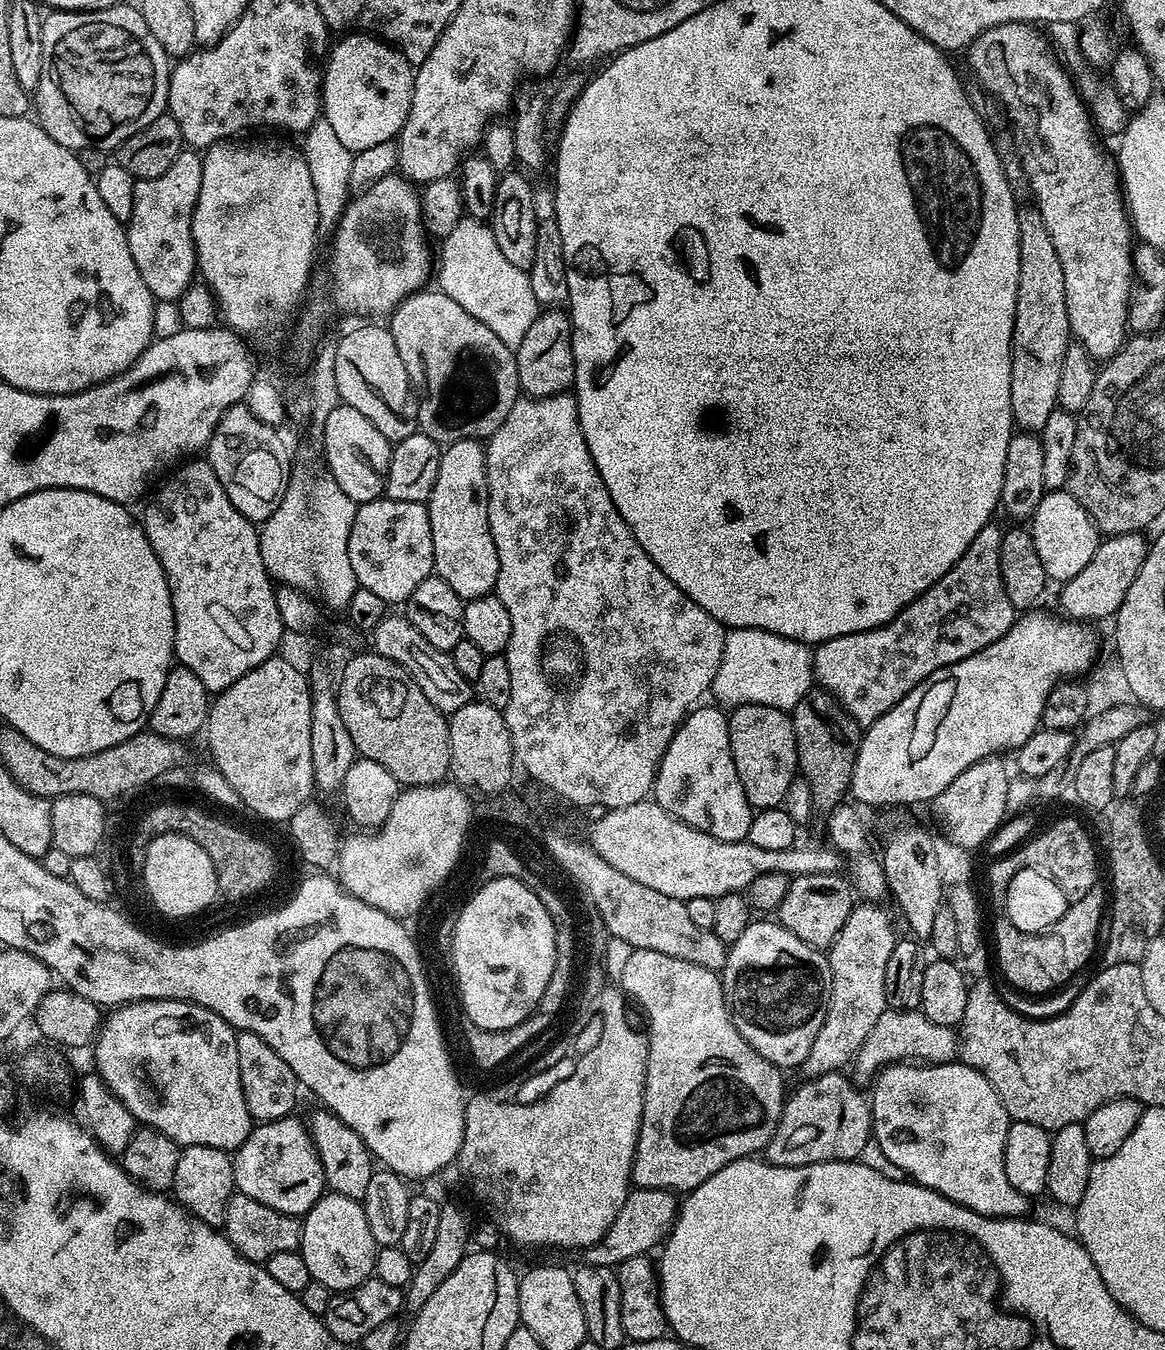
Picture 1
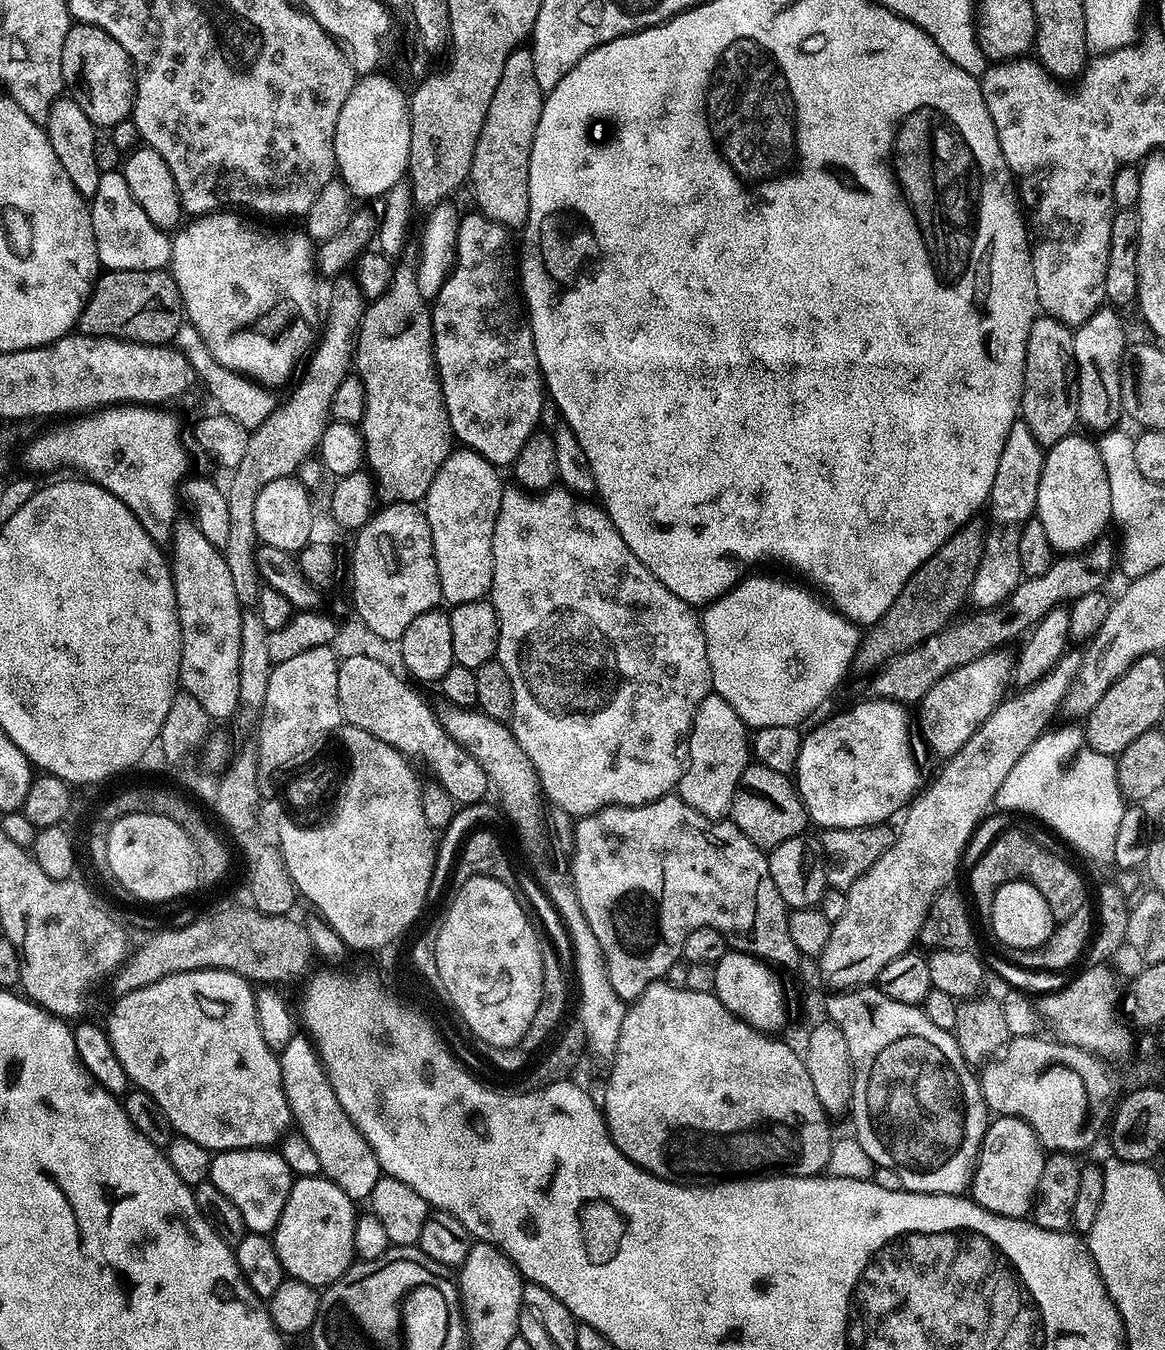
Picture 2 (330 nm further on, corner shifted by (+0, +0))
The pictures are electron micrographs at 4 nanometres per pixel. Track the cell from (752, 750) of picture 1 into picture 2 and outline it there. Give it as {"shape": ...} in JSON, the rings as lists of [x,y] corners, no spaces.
{"shape":[[[759,762],[749,763],[740,776],[730,809],[732,823],[750,838],[758,847],[771,850],[777,848],[786,838],[794,838],[809,827],[808,809],[800,800],[796,785],[787,775]]]}

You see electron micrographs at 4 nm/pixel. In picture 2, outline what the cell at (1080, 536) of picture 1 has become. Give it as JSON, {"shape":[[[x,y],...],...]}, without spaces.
{"shape":[[[1081,434],[1062,438],[1044,454],[1042,478],[1038,482],[1038,502],[1035,519],[1042,522],[1046,538],[1060,554],[1075,554],[1091,548],[1110,528],[1110,482],[1106,478],[1106,466],[1102,466],[1097,441],[1087,440]]]}

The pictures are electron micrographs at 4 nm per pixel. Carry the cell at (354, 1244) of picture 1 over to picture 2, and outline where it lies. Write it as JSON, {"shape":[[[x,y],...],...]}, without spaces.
{"shape":[[[323,1175],[318,1176],[302,1176],[292,1181],[292,1189],[290,1190],[290,1198],[286,1198],[286,1206],[282,1210],[282,1218],[278,1218],[278,1226],[276,1231],[271,1233],[272,1245],[276,1248],[278,1258],[282,1262],[285,1273],[293,1280],[301,1280],[307,1284],[314,1285],[318,1290],[332,1284],[342,1275],[347,1268],[352,1267],[354,1263],[354,1226],[356,1225],[356,1217],[358,1215],[357,1205],[346,1194],[342,1194],[342,1190],[338,1190],[338,1186],[334,1186],[334,1182],[324,1179]]]}

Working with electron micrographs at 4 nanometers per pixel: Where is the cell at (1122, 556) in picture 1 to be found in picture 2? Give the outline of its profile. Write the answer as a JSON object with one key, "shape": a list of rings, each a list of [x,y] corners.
{"shape":[[[1008,650],[988,652],[984,656],[974,658],[974,662],[966,662],[958,666],[953,672],[945,674],[941,680],[934,682],[934,686],[924,699],[919,701],[920,732],[924,740],[937,752],[941,758],[947,758],[967,742],[974,730],[990,718],[1000,701],[1005,699],[1010,688],[1010,681],[1014,676],[1014,656]]]}

